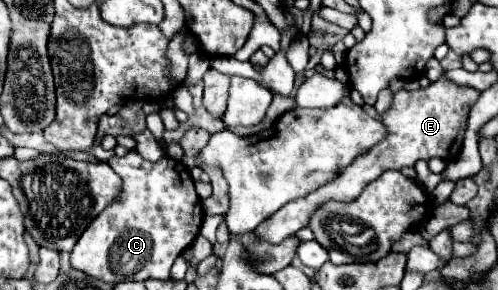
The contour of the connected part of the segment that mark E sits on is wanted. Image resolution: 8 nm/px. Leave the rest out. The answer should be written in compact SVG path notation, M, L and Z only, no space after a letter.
M445 77L437 79L435 83L431 83L425 89L417 89L417 91L401 89L401 91L397 91L393 95L391 107L381 117L381 123L387 129L385 139L379 141L377 145L373 145L371 149L363 151L359 157L355 157L353 163L349 167L345 167L343 171L339 171L333 181L317 187L315 191L311 191L305 197L289 201L289 205L283 205L273 217L263 221L255 229L255 235L263 241L277 245L285 237L307 227L311 217L315 215L315 211L319 207L323 207L327 201L349 203L349 201L357 199L361 189L369 181L377 179L383 171L389 171L389 169L399 171L403 167L415 167L415 163L419 159L429 161L433 157L439 157L445 161L455 161L459 155L459 149L461 149L461 141L465 137L467 113L469 113L471 105L477 101L477 97L479 97L479 91L476 89L455 85L453 81L447 81Z

